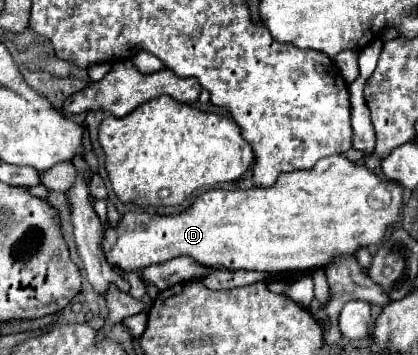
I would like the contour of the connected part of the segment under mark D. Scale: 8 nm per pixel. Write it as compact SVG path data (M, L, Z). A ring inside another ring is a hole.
M336 154L336 156L326 156L324 160L318 160L316 166L312 166L310 170L296 170L296 172L290 172L290 174L280 174L278 180L268 188L254 186L254 188L248 188L248 190L206 190L180 214L168 214L166 216L166 214L150 214L146 210L130 210L120 218L118 228L114 228L110 222L106 222L104 238L102 238L102 252L104 252L104 258L108 260L110 266L116 266L124 272L130 272L130 270L136 272L140 268L146 268L146 266L152 266L152 264L162 264L162 262L168 262L168 260L178 258L178 256L190 256L198 264L208 266L208 268L216 268L216 270L256 270L256 272L270 272L270 274L292 272L292 270L304 272L304 270L314 270L318 266L326 266L334 256L354 254L362 246L372 246L372 244L382 242L386 230L398 218L400 204L402 204L402 188L396 182L384 182L376 174L372 174L366 166L354 166L346 156Z

